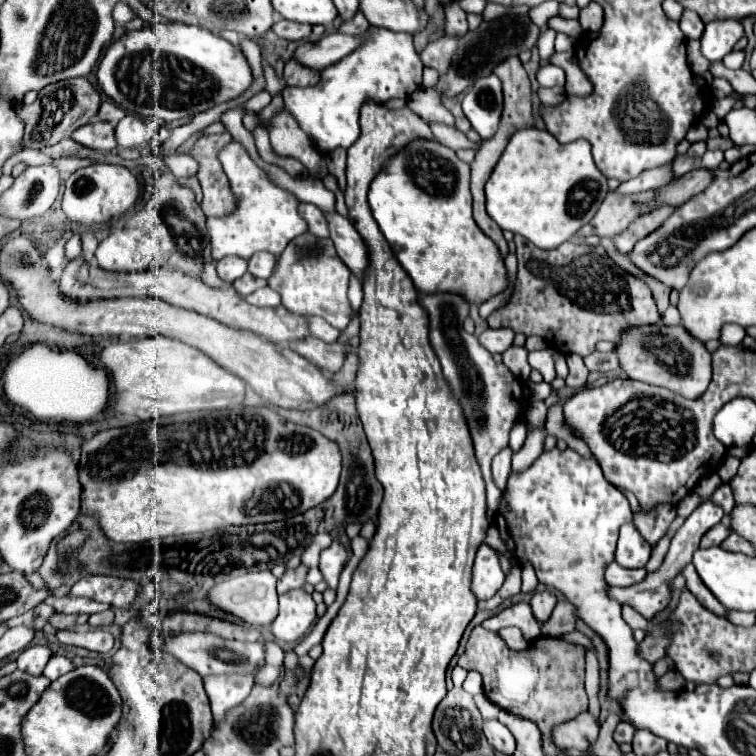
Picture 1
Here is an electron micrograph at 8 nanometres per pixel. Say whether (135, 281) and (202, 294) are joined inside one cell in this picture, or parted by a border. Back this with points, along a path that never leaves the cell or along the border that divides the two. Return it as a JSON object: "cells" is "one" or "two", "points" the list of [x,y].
{"cells":"one","points":[[193,286]]}

